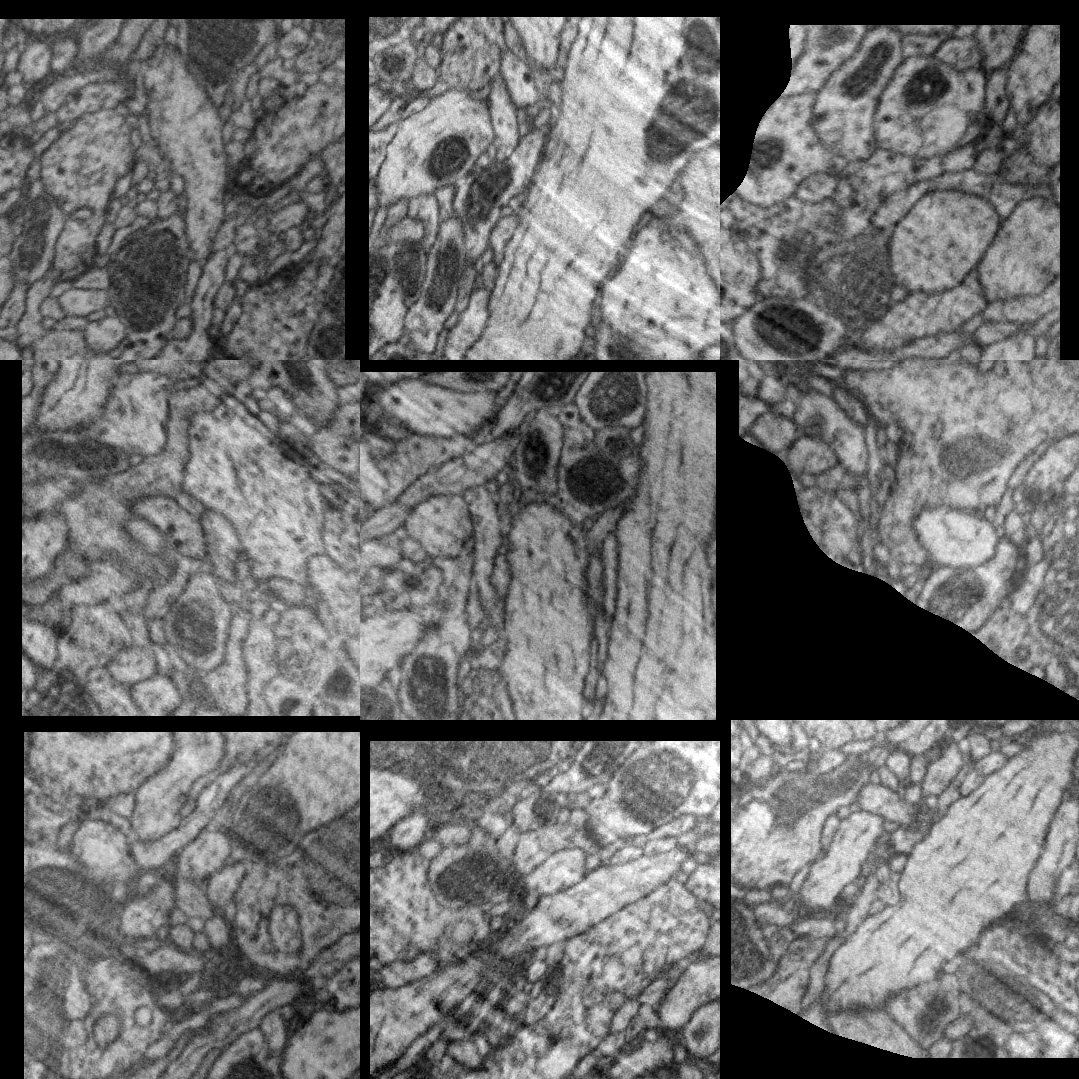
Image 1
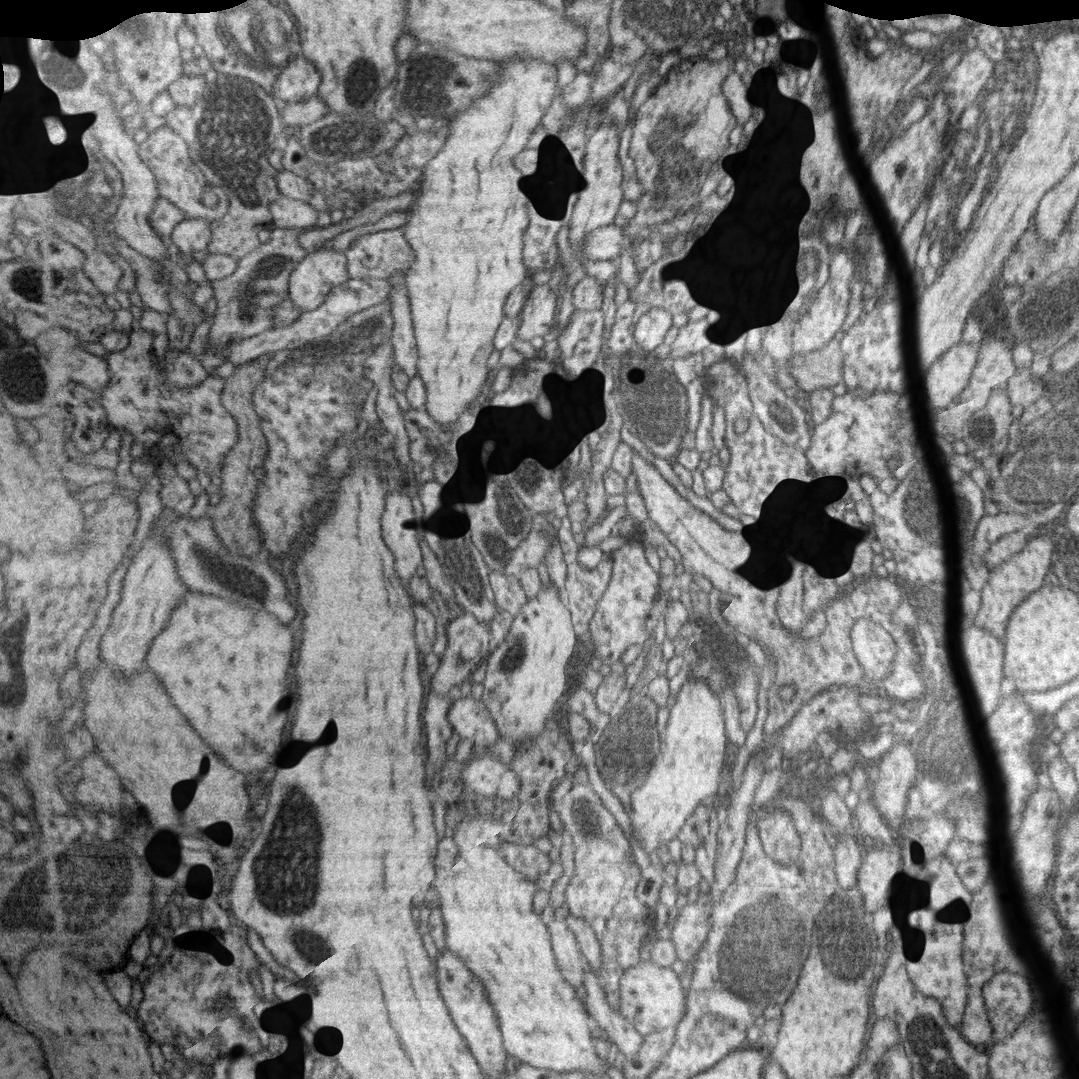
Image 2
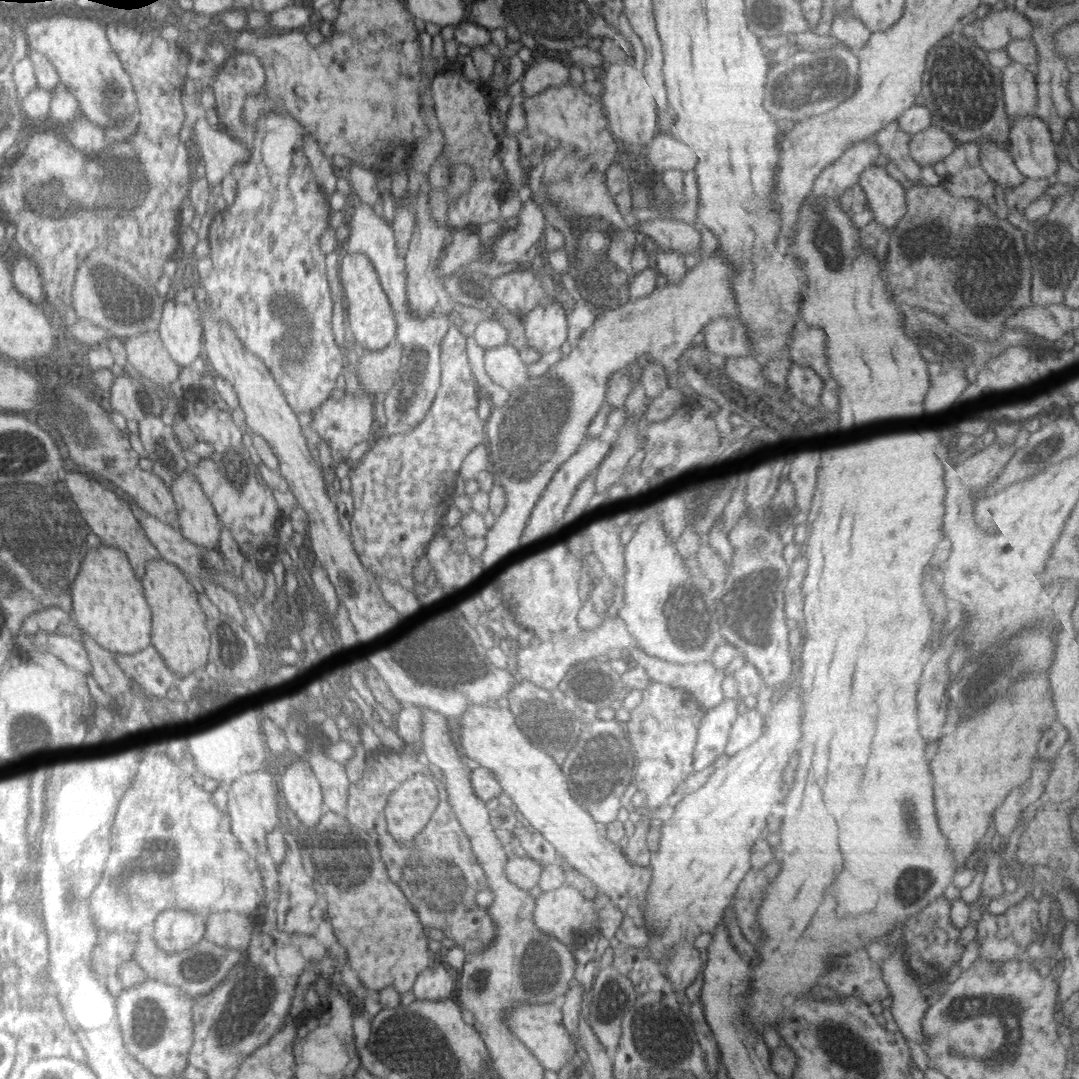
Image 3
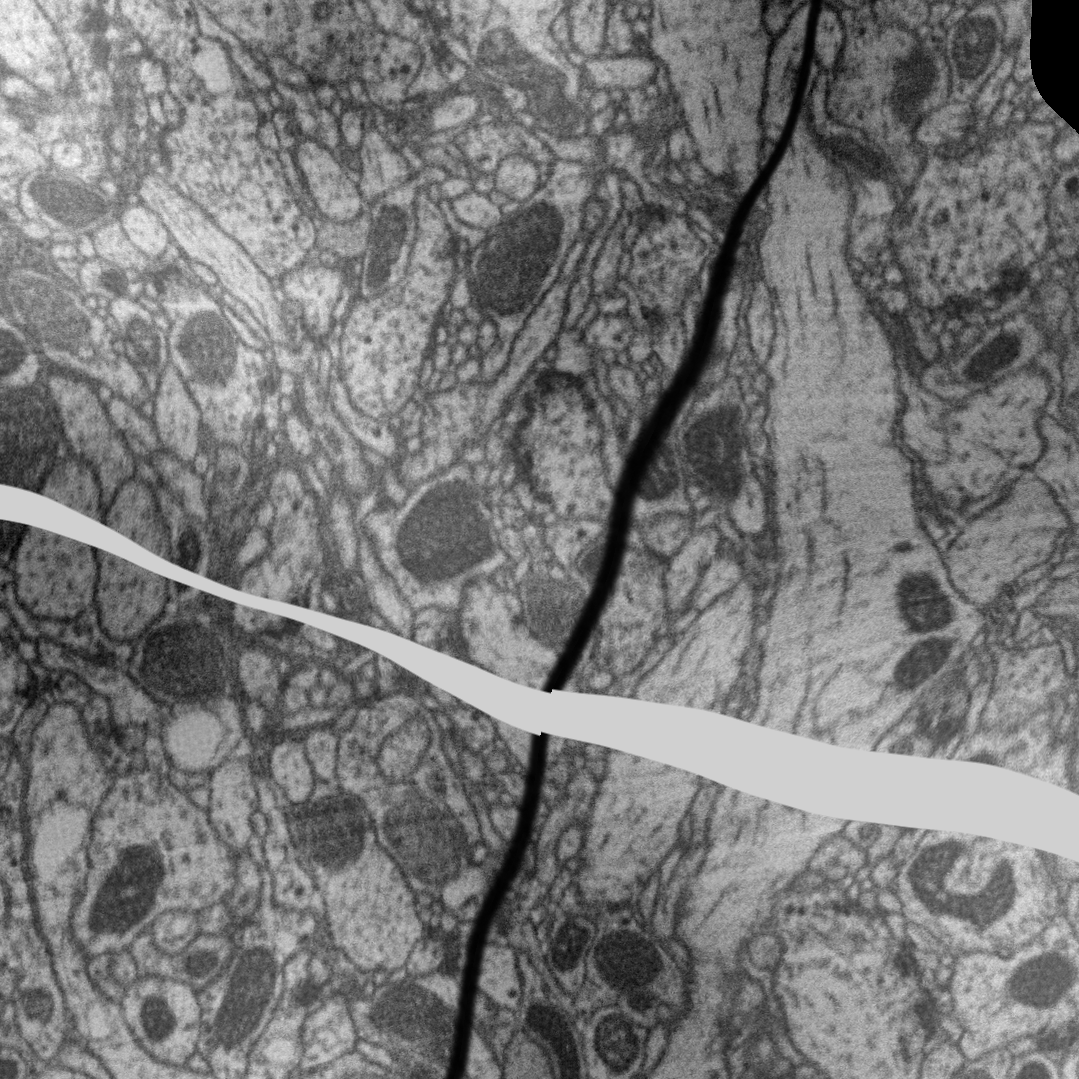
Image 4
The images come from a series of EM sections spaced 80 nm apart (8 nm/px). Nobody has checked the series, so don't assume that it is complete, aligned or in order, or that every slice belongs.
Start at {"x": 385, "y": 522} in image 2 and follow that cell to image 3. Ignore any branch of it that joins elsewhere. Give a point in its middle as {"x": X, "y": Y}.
{"x": 804, "y": 469}

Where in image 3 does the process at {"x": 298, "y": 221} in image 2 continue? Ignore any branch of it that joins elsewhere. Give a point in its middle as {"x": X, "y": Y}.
{"x": 928, "y": 147}

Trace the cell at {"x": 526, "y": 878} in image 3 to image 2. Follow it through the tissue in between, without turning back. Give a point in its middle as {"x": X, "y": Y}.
{"x": 688, "y": 933}

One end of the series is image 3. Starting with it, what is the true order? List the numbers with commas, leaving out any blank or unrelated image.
3, 4, 1, 2

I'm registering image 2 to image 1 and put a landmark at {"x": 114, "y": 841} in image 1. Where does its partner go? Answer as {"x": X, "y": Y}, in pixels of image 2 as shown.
{"x": 960, "y": 828}

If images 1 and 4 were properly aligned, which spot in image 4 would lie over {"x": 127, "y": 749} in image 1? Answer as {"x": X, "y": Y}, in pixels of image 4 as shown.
{"x": 183, "y": 863}

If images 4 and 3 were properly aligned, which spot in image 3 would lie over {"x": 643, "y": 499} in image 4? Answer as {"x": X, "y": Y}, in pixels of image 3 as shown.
{"x": 683, "y": 658}

